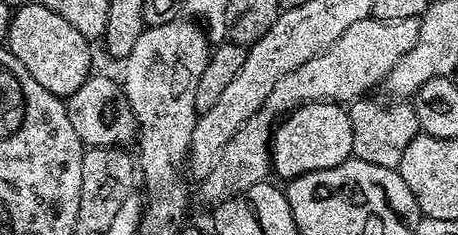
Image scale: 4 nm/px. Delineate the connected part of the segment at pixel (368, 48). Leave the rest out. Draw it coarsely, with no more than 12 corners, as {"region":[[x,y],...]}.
{"region":[[418,18],[354,22],[275,82],[200,181],[216,206],[271,172],[302,104],[345,106],[415,46]]}

